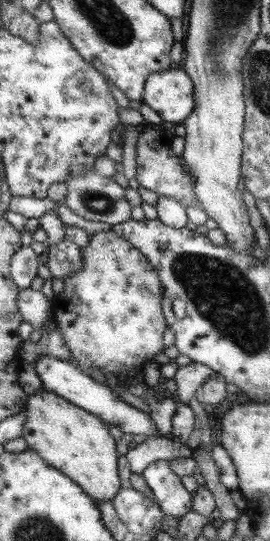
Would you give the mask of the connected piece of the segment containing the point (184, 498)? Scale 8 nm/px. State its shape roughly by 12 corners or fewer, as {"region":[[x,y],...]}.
{"region":[[168,461],[141,475],[164,515],[192,511],[193,493]]}

